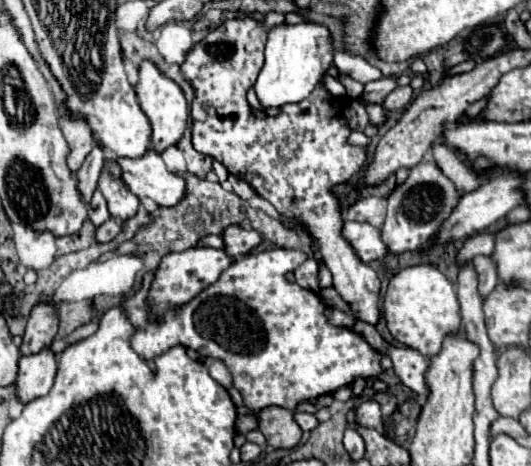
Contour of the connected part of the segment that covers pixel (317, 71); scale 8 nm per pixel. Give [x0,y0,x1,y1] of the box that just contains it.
[255,22,333,108]

